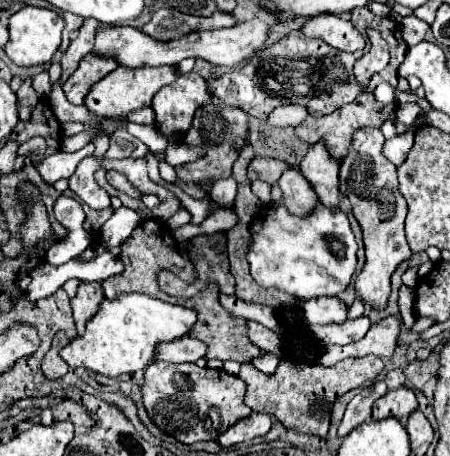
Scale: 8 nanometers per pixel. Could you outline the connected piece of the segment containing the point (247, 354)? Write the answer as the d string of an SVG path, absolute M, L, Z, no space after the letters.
M210 282L205 290L201 290L201 294L191 298L191 304L195 304L199 312L199 326L195 326L195 330L189 336L199 338L207 342L207 346L211 346L211 354L207 354L207 358L217 358L221 362L235 360L239 364L253 362L255 358L261 356L261 350L257 346L251 346L251 342L247 342L247 320L231 316L219 303L219 294L218 286Z

